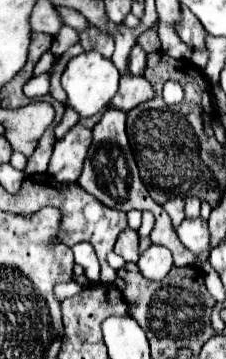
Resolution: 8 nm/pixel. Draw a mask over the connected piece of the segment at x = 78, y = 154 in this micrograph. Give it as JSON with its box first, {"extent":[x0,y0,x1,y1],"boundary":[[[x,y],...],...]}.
{"extent":[47,124,91,182],"boundary":[[[75,124],[61,140],[57,140],[47,172],[57,182],[77,182],[89,146],[91,130],[83,124]]]}

